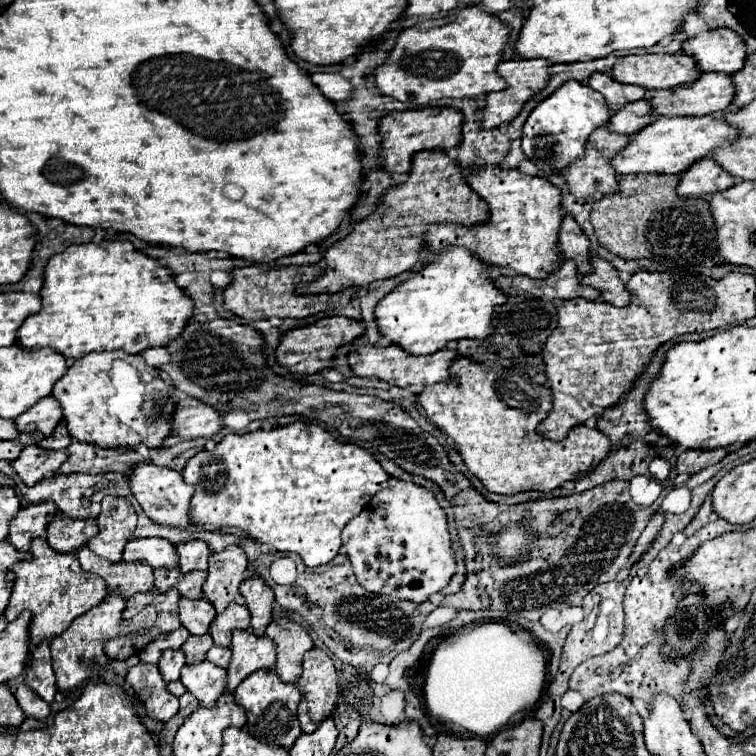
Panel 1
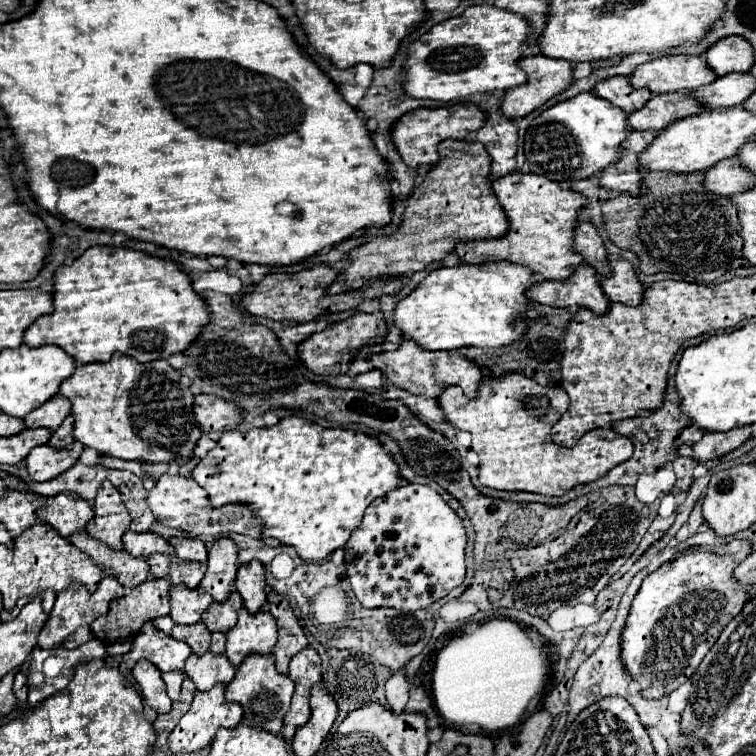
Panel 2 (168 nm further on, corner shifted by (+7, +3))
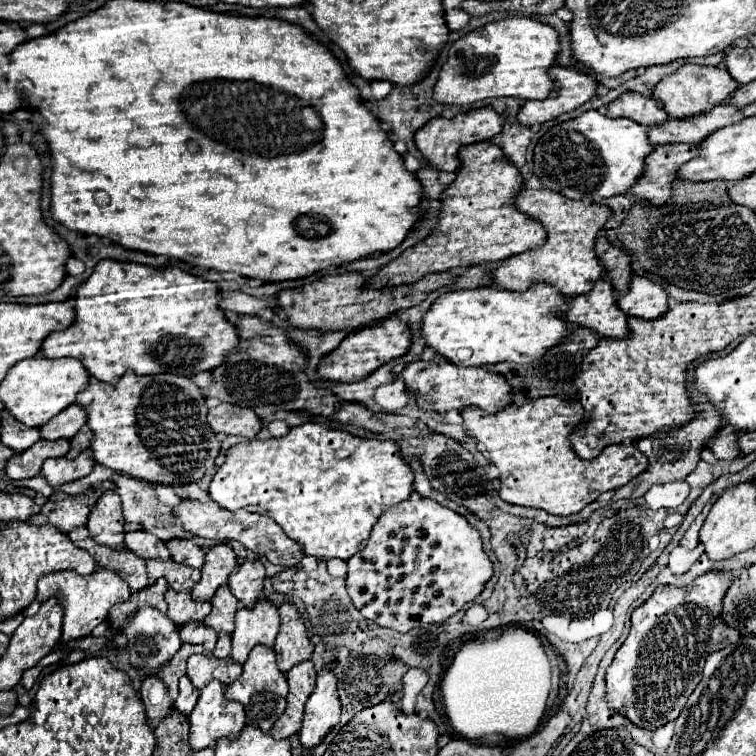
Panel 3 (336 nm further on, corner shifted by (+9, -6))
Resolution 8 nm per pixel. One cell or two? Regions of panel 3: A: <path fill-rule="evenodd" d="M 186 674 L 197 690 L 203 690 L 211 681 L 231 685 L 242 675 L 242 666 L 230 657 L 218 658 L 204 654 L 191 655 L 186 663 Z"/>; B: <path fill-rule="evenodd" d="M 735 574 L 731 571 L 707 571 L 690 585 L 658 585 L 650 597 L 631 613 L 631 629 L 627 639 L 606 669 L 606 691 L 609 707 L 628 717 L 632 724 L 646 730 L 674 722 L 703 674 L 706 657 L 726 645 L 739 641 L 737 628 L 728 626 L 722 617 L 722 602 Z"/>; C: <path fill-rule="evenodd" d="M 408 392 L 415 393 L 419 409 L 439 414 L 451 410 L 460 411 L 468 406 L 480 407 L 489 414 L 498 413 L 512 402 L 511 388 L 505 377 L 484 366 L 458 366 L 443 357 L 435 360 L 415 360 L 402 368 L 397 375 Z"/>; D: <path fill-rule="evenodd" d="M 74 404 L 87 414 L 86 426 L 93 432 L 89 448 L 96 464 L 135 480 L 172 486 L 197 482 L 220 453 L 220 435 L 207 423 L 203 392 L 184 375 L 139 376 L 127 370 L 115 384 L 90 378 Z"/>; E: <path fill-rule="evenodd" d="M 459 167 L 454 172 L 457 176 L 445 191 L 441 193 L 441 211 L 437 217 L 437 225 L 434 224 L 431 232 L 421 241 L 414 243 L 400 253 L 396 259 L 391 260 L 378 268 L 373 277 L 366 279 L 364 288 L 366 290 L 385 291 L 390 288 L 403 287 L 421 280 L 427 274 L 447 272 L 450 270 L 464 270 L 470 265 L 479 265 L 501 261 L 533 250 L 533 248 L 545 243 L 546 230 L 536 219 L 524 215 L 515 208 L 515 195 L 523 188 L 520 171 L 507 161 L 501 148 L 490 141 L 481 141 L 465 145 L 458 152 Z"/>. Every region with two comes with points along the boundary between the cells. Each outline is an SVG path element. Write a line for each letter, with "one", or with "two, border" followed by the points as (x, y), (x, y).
A: one
B: one
C: one
D: one
E: one

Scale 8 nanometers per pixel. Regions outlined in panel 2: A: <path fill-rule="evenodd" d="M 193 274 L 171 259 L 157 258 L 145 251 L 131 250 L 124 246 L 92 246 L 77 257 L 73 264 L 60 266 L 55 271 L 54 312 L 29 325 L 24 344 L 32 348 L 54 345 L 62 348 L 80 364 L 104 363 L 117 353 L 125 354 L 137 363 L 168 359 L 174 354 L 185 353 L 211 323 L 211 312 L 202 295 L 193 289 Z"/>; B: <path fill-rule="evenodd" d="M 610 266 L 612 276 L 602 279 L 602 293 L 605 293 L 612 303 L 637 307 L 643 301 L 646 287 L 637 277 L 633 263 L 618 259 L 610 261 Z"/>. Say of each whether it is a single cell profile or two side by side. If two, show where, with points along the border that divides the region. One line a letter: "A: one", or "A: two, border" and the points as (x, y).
A: one
B: one

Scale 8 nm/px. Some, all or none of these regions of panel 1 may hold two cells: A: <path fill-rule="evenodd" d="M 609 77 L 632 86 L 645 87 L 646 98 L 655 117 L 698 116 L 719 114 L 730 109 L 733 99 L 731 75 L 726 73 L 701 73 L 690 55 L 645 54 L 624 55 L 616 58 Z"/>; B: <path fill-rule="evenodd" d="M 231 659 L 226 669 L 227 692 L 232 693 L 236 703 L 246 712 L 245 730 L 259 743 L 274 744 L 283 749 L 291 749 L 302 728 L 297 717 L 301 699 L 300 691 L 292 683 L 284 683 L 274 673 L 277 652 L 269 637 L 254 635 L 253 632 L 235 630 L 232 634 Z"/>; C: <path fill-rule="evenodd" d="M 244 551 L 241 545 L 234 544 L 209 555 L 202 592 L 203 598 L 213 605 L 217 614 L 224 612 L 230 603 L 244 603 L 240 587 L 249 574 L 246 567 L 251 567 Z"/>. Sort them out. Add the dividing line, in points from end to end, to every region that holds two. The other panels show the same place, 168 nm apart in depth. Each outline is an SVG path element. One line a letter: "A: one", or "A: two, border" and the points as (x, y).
A: two, border (701, 73), (691, 82), (669, 88), (647, 90)
B: two, border (272, 670), (260, 669), (251, 672), (235, 687), (233, 694)
C: one

